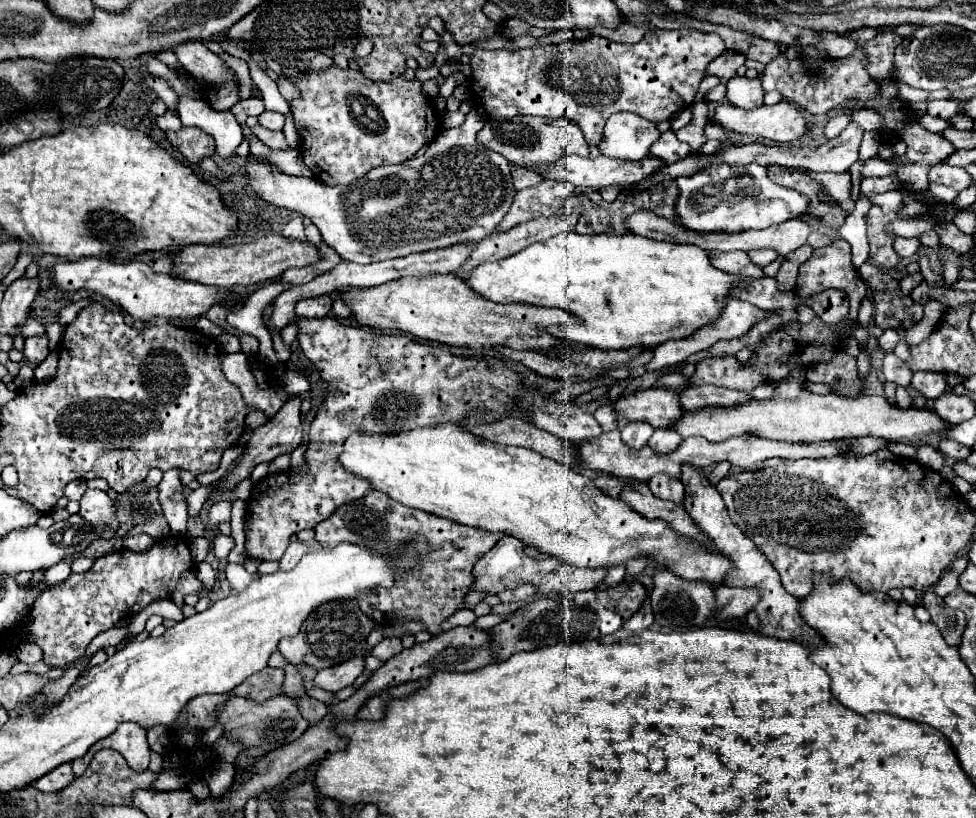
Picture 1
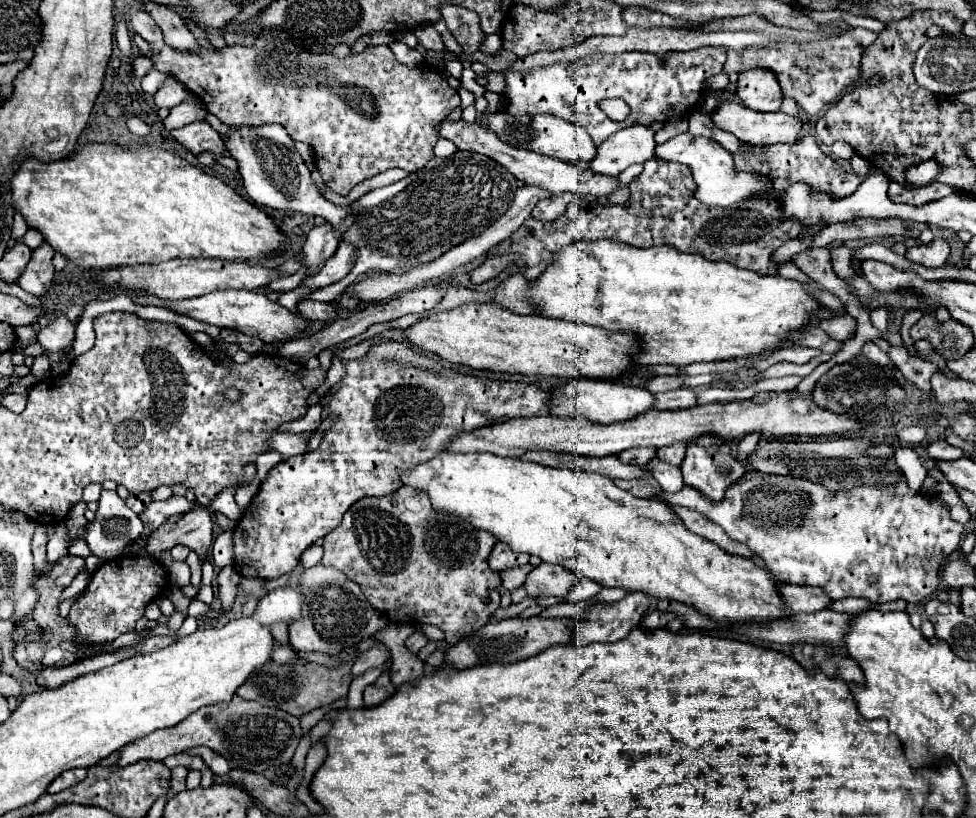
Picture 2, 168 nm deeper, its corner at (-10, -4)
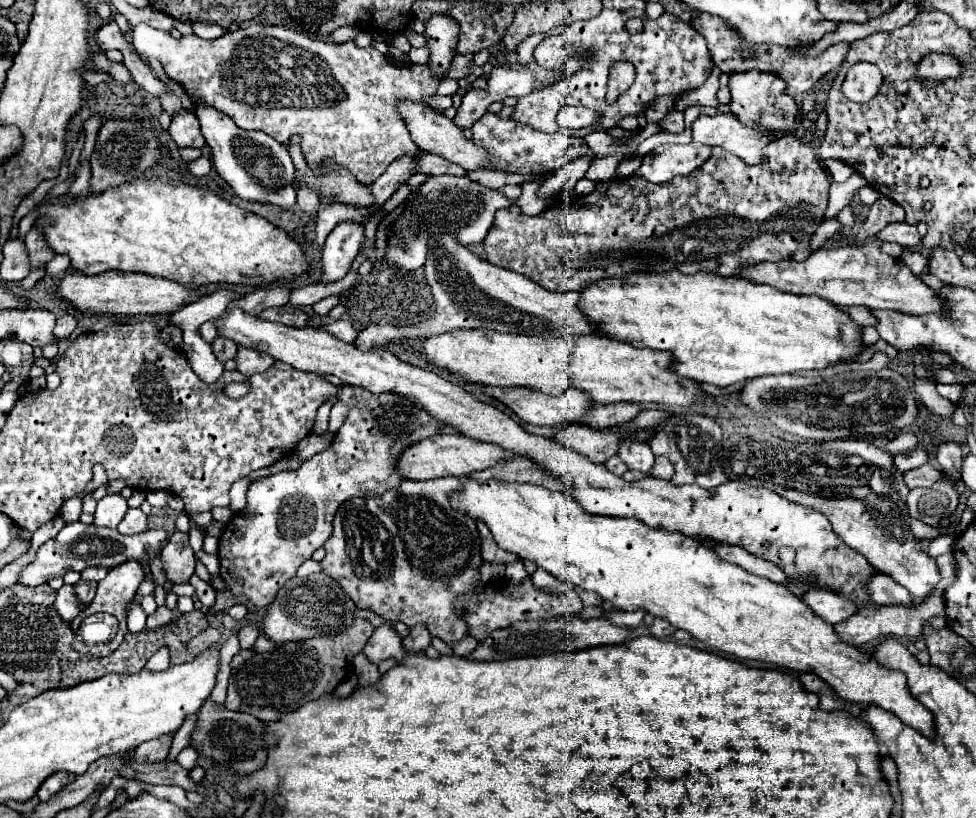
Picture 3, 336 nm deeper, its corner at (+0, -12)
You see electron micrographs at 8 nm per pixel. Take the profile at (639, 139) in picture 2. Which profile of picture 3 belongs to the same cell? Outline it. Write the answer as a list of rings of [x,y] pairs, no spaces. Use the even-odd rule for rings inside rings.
[[[594,131],[588,137],[584,137],[584,141],[594,151],[594,157],[592,157],[588,173],[586,173],[588,179],[596,179],[596,181],[614,179],[618,175],[620,163],[626,159],[632,159],[636,155],[636,147],[616,145],[616,139],[608,133]]]

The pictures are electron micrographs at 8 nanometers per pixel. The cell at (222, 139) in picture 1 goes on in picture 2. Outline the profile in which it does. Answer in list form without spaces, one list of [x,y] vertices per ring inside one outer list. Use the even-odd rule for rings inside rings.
[[[170,77],[170,79],[168,79],[166,83],[162,83],[162,87],[156,91],[154,103],[156,103],[158,107],[168,107],[168,109],[172,109],[172,107],[176,107],[178,103],[182,103],[188,95],[190,95],[190,91],[188,91],[180,81],[176,81],[174,77]]]

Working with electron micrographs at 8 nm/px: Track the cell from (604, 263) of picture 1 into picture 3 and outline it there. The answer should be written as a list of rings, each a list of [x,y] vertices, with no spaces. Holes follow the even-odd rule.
[[[672,269],[666,273],[630,273],[626,277],[596,281],[580,291],[578,309],[594,331],[634,343],[636,347],[668,351],[672,355],[672,369],[676,369],[680,377],[704,381],[716,387],[728,387],[736,381],[762,375],[824,369],[834,361],[856,357],[862,351],[862,327],[846,313],[838,311],[830,301],[820,297],[796,297],[792,293],[780,293],[780,289],[768,285],[756,285],[752,281],[742,281],[742,277],[724,277],[718,273],[682,275]]]

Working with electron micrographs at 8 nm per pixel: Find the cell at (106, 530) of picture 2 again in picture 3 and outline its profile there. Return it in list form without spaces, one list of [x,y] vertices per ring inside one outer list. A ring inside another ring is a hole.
[[[106,495],[104,499],[98,501],[96,513],[94,513],[94,525],[96,527],[116,529],[116,525],[122,521],[126,511],[128,511],[128,505],[126,505],[124,497],[120,497],[120,495]]]

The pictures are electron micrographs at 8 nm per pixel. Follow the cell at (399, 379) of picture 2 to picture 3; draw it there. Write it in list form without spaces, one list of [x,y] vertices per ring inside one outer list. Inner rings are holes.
[[[344,385],[340,389],[338,399],[348,407],[348,417],[344,419],[338,437],[334,435],[332,443],[328,449],[316,453],[314,457],[306,459],[298,469],[294,471],[280,471],[276,475],[268,475],[264,479],[258,479],[250,485],[246,497],[248,505],[240,513],[232,517],[230,523],[224,525],[222,535],[220,535],[220,577],[226,581],[228,591],[218,591],[216,602],[212,611],[221,613],[227,611],[235,604],[242,604],[248,607],[248,611],[256,611],[260,607],[266,607],[268,603],[274,601],[278,589],[296,575],[296,569],[312,557],[312,553],[322,547],[328,537],[332,535],[332,519],[340,503],[352,497],[372,497],[386,493],[388,489],[394,489],[400,485],[404,475],[398,475],[396,465],[400,453],[404,449],[416,445],[422,439],[434,437],[440,433],[444,423],[436,423],[434,417],[416,407],[414,403],[408,403],[406,397],[400,397],[398,393],[372,393],[364,387],[358,385]]]

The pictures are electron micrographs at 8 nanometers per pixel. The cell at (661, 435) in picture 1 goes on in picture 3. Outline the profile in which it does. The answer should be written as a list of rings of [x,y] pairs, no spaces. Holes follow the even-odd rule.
[[[656,457],[652,475],[654,475],[656,479],[670,479],[670,477],[674,475],[674,467],[672,467],[672,463],[668,461],[668,457]]]

